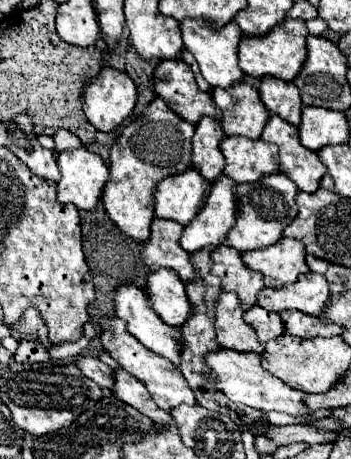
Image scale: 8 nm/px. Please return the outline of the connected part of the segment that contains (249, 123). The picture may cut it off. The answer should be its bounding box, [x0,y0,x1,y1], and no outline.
[212,82,270,138]

